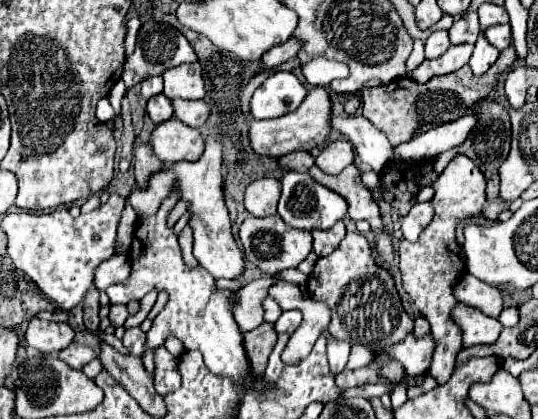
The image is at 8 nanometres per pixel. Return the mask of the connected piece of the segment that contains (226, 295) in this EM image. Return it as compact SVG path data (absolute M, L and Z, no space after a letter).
M176 193L172 199L164 201L164 207L156 215L140 219L132 247L130 247L130 259L132 259L132 279L128 283L118 283L106 289L106 295L110 297L111 304L127 304L132 300L140 301L142 297L152 289L166 289L168 291L168 303L162 309L162 315L154 319L154 325L146 337L148 351L142 357L145 369L154 371L154 347L162 345L168 337L178 337L186 349L198 349L204 355L206 367L220 377L228 377L232 385L242 393L268 393L274 389L274 383L264 381L264 377L252 375L252 365L244 349L242 331L234 321L232 315L232 303L230 295L232 291L220 291L214 287L214 277L208 275L202 267L190 269L184 265L180 255L178 237L174 231L166 225L166 215L176 203Z

